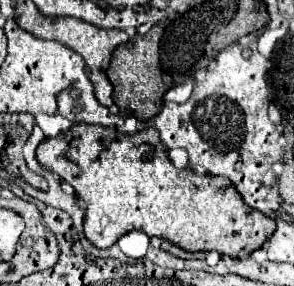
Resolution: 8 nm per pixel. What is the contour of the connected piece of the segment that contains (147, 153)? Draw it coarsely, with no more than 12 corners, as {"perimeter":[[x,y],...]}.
{"perimeter":[[75,123],[37,161],[101,249],[137,229],[245,259],[275,231],[153,127]]}

